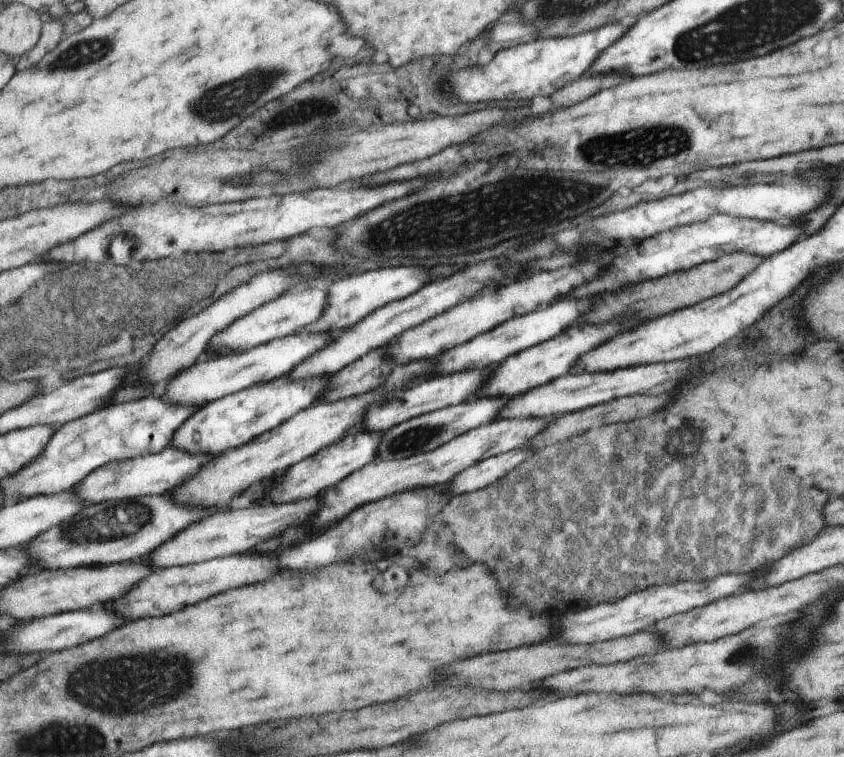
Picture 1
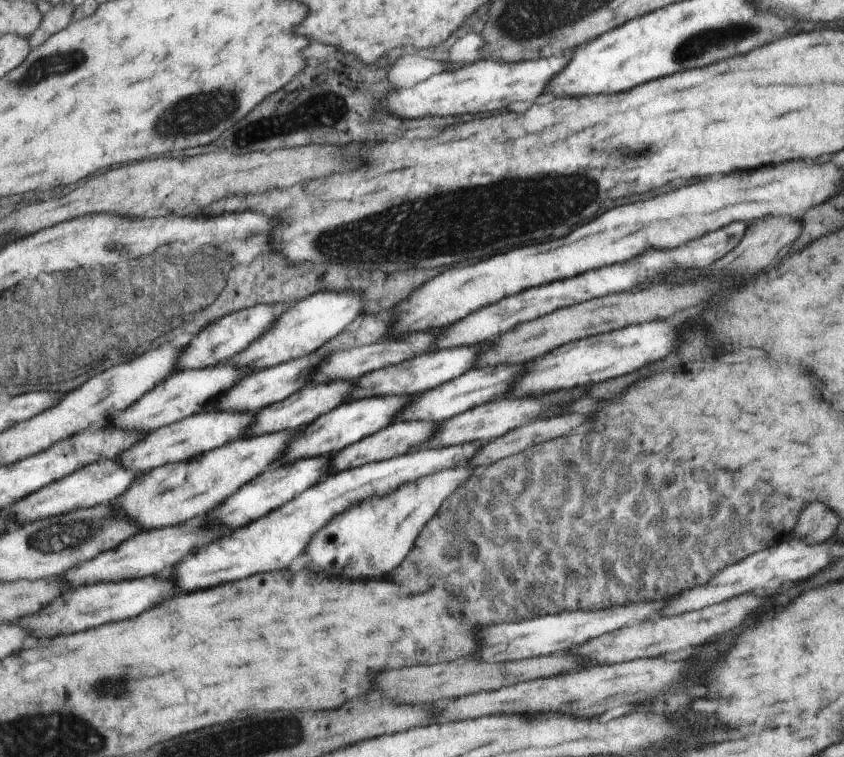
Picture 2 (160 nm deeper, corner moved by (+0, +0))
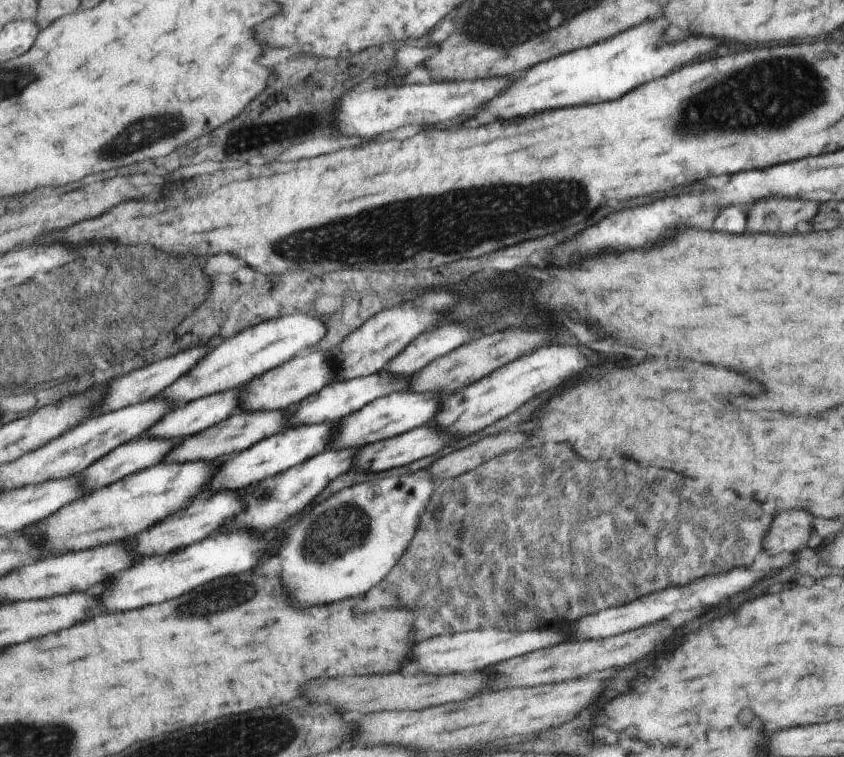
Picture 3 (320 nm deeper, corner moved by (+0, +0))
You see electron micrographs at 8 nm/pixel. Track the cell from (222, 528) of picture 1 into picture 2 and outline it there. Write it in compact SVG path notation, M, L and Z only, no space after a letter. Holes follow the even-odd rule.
M177 526L177 528L163 528L163 530L149 530L139 532L131 542L123 542L119 550L106 550L97 557L74 565L66 570L62 580L72 588L87 586L97 583L121 582L121 580L133 580L133 578L145 578L165 572L165 568L171 568L179 564L185 556L193 552L193 548L199 548L201 544L207 544L221 536L221 528L189 528L189 526Z

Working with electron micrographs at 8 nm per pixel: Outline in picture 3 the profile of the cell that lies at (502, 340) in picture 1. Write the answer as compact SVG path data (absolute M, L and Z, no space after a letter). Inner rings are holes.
M375 374L375 378L368 376L357 378L357 380L335 381L320 390L318 394L308 396L305 401L301 401L295 408L291 408L293 412L290 414L289 427L337 423L344 416L361 410L375 399L387 396L391 392L395 392L395 390L407 390L407 380L410 380L410 378L389 376L389 374Z

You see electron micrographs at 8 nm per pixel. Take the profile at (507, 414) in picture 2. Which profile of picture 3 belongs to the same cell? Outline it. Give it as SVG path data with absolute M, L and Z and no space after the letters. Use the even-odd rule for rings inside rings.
M429 426L417 427L412 431L397 435L396 437L365 445L360 450L360 453L356 458L356 463L352 468L356 472L383 472L383 470L399 468L399 466L405 466L405 464L417 462L417 460L421 460L421 458L425 458L425 456L433 456L433 454L437 454L439 450L443 450L443 448L449 444L450 439L455 438L445 435L437 428L433 429Z

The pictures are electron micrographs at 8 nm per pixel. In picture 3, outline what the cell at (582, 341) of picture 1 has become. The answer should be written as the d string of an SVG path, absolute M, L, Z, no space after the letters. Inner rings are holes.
M393 392L385 398L375 399L353 414L344 416L338 426L338 433L334 434L334 441L328 446L329 451L339 449L353 449L364 447L369 443L384 441L397 435L412 431L417 427L423 427L432 421L440 411L442 402L431 393L417 394L414 392Z

